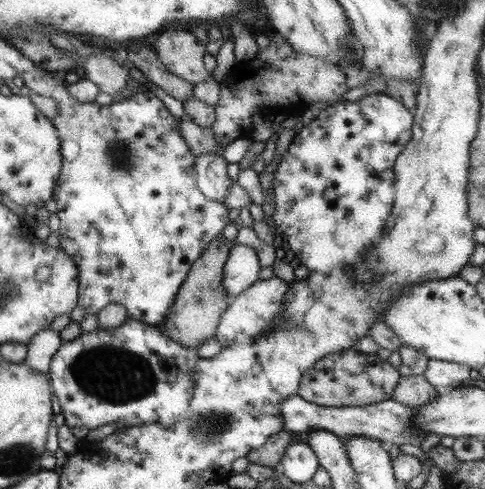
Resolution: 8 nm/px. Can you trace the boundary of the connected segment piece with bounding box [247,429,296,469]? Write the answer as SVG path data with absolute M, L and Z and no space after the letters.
M286 429L276 433L268 439L264 445L248 451L248 462L270 467L279 468L286 447L296 439L295 434Z

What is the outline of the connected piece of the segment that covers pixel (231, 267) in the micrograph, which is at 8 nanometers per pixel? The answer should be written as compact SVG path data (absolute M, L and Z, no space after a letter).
M235 242L224 266L222 285L228 298L232 299L250 288L260 278L262 261L254 247Z

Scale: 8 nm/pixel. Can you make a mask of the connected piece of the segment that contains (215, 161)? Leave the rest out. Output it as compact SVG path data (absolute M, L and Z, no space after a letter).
M201 154L195 158L196 186L212 203L225 205L230 185L234 183L228 176L228 162L219 154Z

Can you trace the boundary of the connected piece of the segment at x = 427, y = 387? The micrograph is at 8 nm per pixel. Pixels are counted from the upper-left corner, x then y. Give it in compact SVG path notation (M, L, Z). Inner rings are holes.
M424 375L401 377L394 390L393 399L412 409L432 401L440 390L428 383Z

